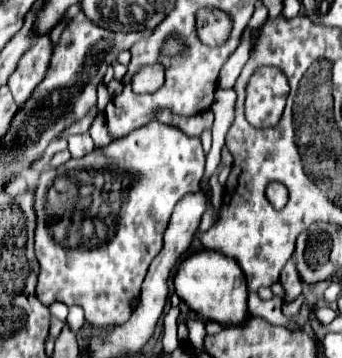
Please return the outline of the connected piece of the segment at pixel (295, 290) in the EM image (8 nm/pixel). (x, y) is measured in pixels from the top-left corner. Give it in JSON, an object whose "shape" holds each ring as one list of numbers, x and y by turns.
{"shape":[[290,258,290,262,286,262,286,266,284,266,282,274,280,274,280,282,286,288,286,300,288,302,292,302,294,298,298,298,302,294,302,280,300,280,300,274,296,270,294,258]]}

